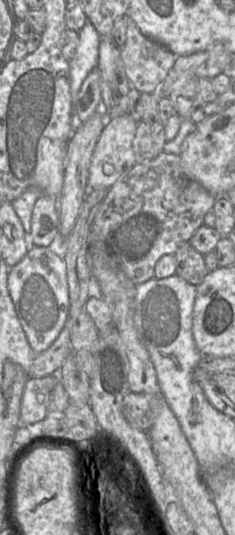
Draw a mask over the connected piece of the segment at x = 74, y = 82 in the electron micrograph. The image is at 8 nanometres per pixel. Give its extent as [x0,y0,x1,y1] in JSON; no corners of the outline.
[69,19,100,118]

